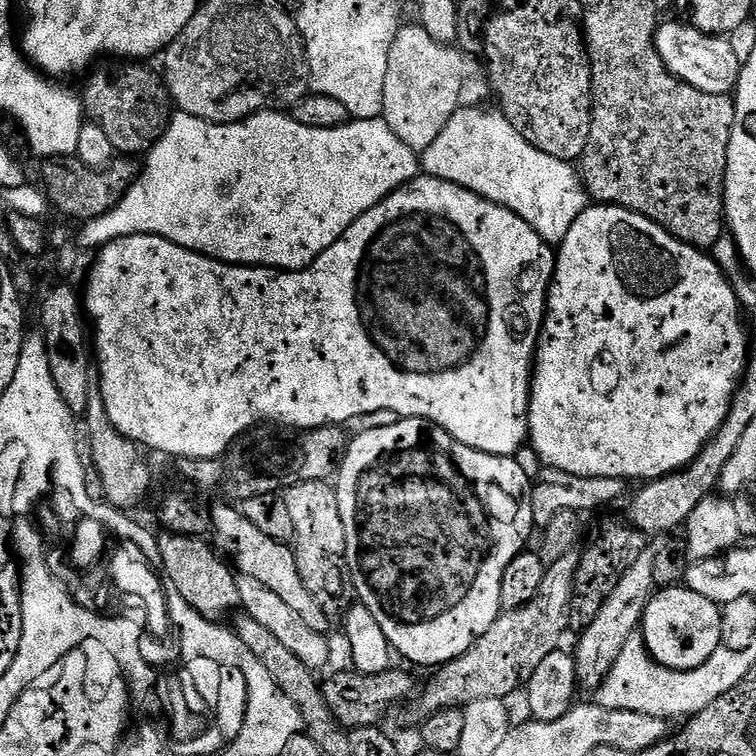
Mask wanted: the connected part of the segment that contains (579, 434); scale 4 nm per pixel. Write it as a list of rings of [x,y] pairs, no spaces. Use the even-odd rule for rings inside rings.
[[[597,204],[585,207],[584,213],[570,226],[570,234],[558,245],[556,252],[556,273],[552,275],[552,284],[548,288],[548,308],[544,311],[544,324],[540,328],[540,340],[536,343],[536,355],[534,357],[534,375],[532,378],[532,393],[528,399],[528,440],[536,447],[536,452],[540,455],[540,464],[566,470],[566,474],[574,474],[582,478],[618,478],[625,482],[640,480],[647,482],[657,480],[663,476],[670,475],[671,472],[678,472],[692,462],[692,460],[702,451],[722,426],[726,414],[732,405],[732,399],[740,386],[740,381],[744,378],[744,367],[748,364],[748,332],[744,329],[744,320],[740,317],[742,302],[736,297],[736,292],[732,289],[732,282],[725,276],[718,266],[718,262],[712,259],[711,255],[705,254],[701,249],[695,248],[693,244],[685,244],[676,236],[671,236],[665,228],[658,226],[649,216],[643,216],[637,212],[631,212],[625,208],[618,207],[617,204]]]

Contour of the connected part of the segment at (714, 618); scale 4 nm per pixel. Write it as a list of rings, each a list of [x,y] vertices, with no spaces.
[[[686,586],[661,588],[644,606],[642,635],[648,653],[662,666],[674,670],[694,670],[722,647],[721,605],[694,594]]]

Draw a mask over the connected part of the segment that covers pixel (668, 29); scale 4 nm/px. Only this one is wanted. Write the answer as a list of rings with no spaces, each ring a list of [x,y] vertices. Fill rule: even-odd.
[[[687,22],[679,23],[661,23],[656,29],[656,49],[668,71],[706,94],[727,96],[735,93],[736,83],[740,81],[742,56],[736,53],[735,46],[731,44],[733,41],[700,32]]]

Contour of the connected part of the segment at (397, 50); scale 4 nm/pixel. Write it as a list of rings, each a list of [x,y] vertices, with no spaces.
[[[412,22],[409,28],[408,25],[401,27],[400,33],[394,38],[394,46],[390,46],[390,62],[386,62],[384,115],[382,119],[390,126],[390,130],[394,130],[394,134],[398,134],[398,138],[402,138],[402,142],[406,142],[406,146],[410,146],[417,154],[425,152],[430,146],[430,142],[434,142],[434,138],[438,138],[438,134],[442,134],[446,122],[450,122],[450,118],[456,113],[457,108],[461,107],[460,95],[464,92],[464,61],[466,61],[466,56],[458,47],[452,44],[443,44],[434,38],[430,38],[430,34],[426,34],[426,30],[416,22]]]

